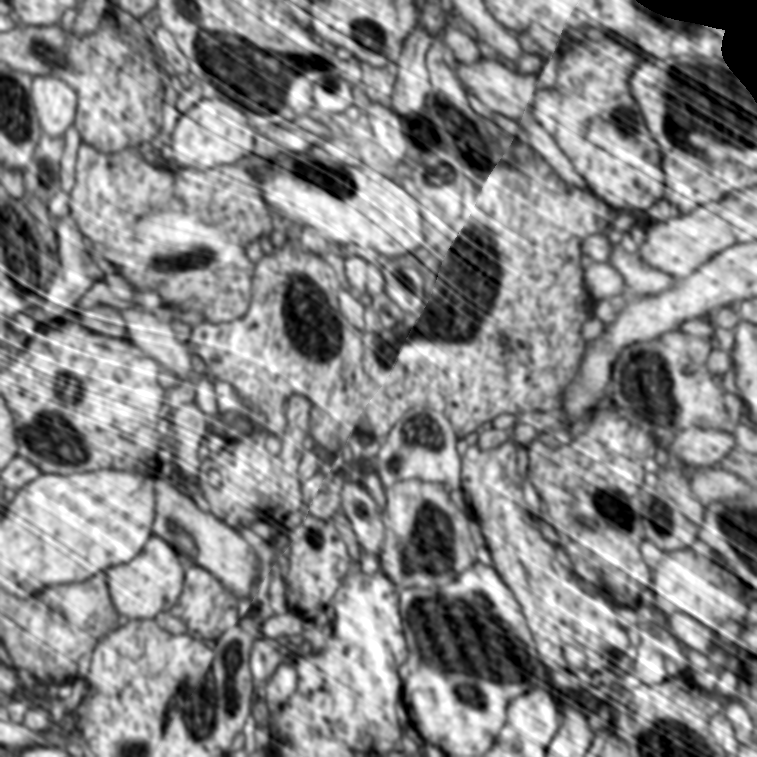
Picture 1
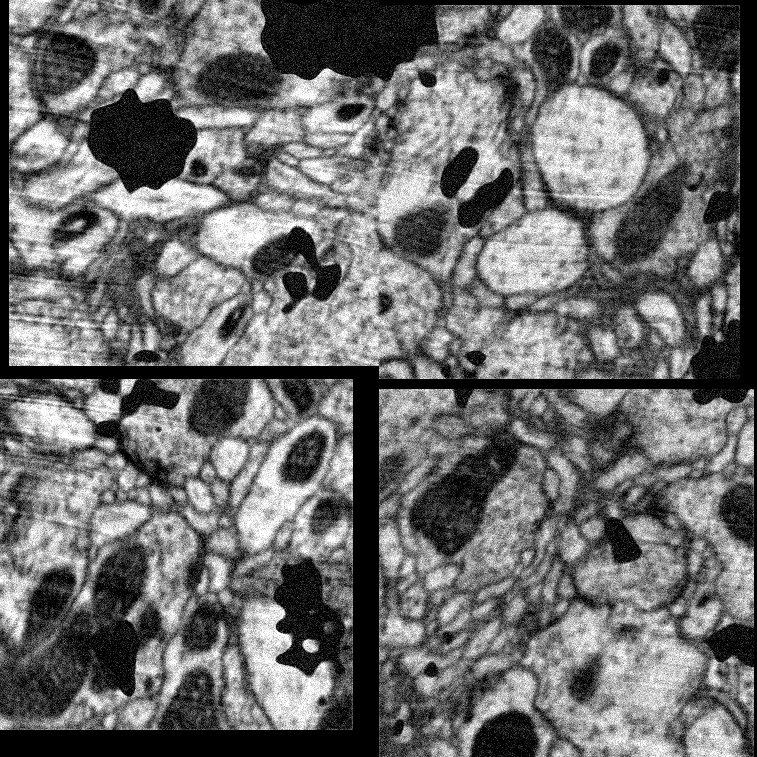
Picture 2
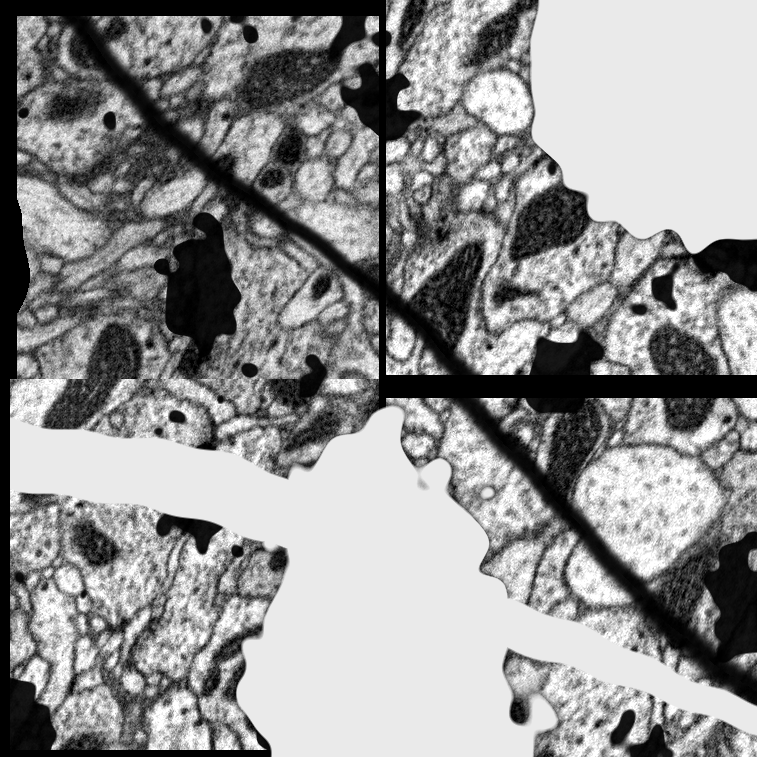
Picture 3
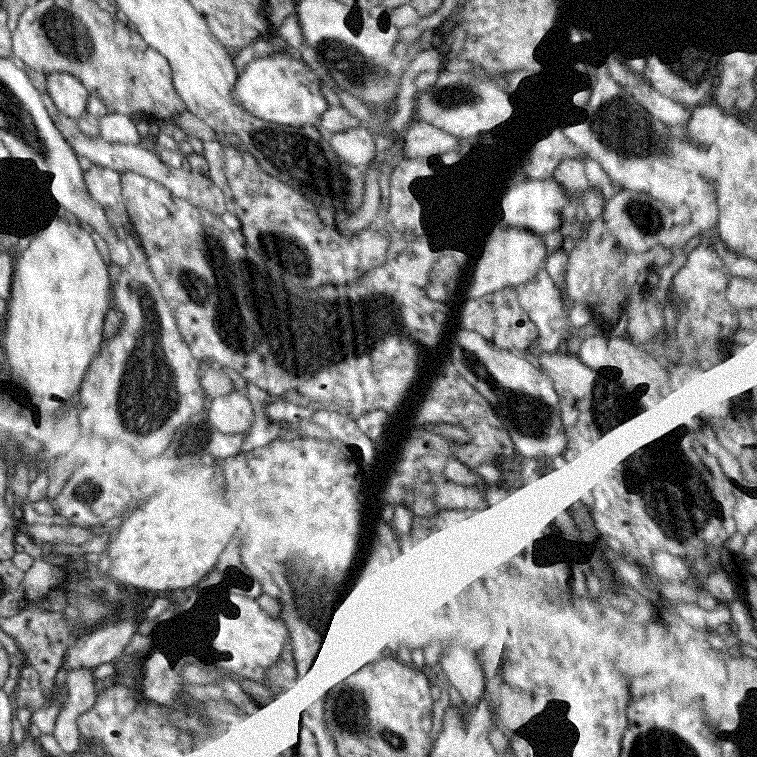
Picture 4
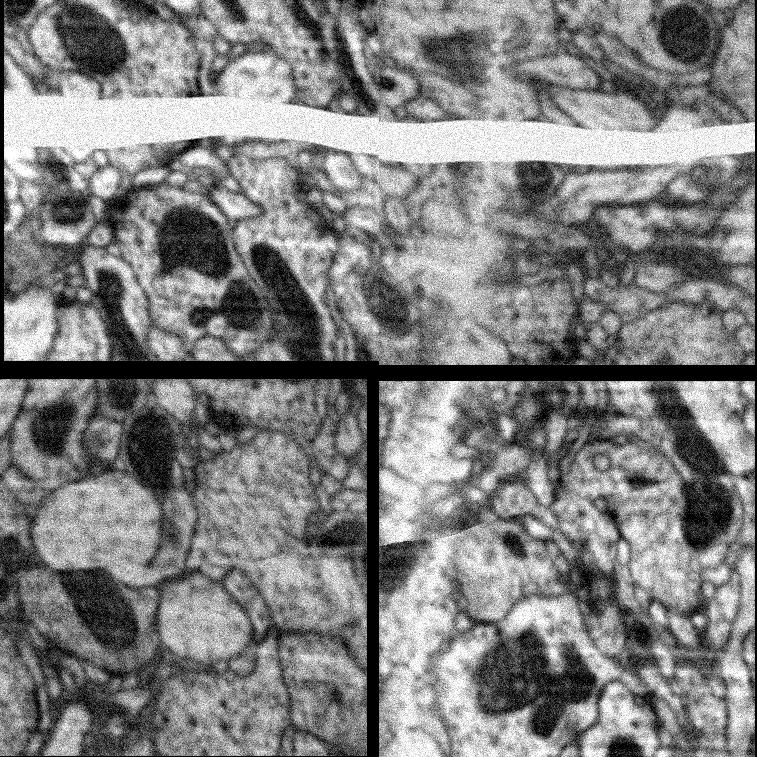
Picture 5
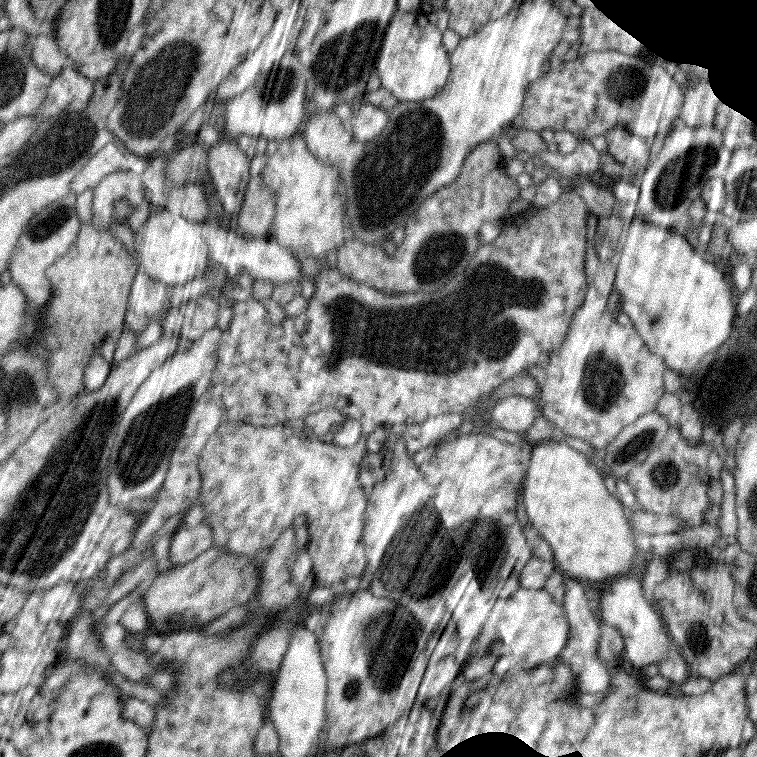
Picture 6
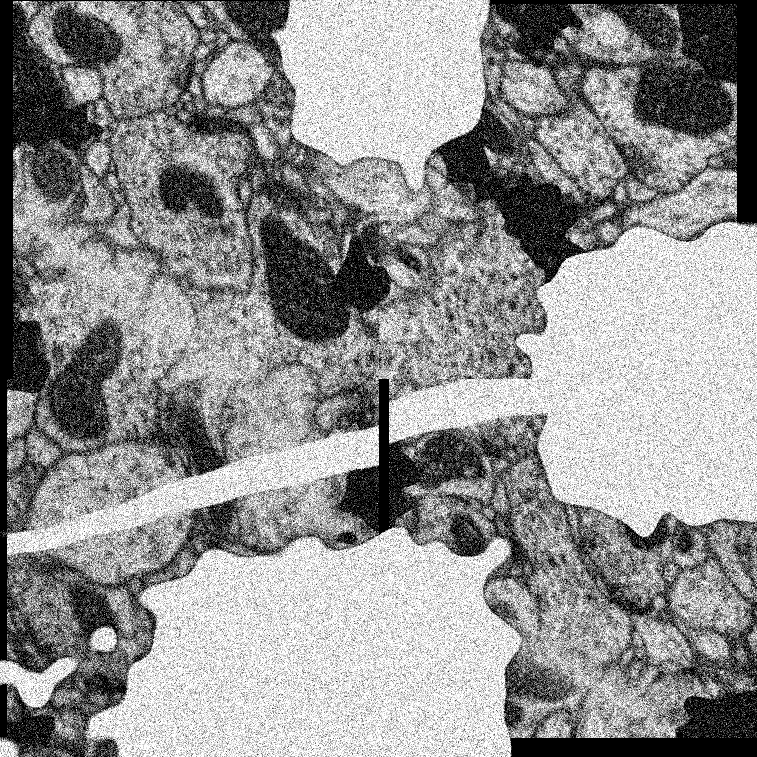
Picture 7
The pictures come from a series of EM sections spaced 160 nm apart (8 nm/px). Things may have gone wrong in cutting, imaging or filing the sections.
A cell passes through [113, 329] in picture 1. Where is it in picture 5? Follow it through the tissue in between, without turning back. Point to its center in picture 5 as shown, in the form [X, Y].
[168, 347]

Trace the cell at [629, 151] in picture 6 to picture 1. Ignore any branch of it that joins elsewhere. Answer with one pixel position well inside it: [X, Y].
[57, 107]

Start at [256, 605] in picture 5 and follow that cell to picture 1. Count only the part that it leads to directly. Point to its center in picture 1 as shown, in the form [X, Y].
[212, 614]

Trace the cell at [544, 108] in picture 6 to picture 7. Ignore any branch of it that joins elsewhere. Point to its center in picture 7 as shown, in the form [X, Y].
[146, 47]

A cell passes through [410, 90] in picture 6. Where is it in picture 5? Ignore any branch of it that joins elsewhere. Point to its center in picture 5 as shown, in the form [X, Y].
[266, 80]

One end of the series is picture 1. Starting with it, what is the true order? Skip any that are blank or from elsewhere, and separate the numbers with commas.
1, 7, 3, 5, 2, 4, 6

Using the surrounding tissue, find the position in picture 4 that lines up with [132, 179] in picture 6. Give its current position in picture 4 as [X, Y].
[565, 189]

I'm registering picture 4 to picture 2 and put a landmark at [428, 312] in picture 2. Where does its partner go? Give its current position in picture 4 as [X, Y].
[316, 714]

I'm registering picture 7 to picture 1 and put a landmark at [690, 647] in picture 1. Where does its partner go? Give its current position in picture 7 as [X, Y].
[686, 642]

